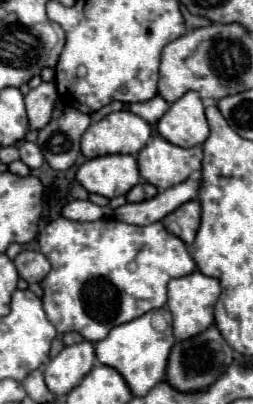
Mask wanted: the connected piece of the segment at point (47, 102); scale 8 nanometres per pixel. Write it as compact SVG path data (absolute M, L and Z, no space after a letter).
M42 82L38 88L32 88L26 96L26 110L28 110L28 120L30 120L30 128L32 130L40 130L44 128L50 118L52 118L52 110L58 102L58 90L56 90L56 82Z

